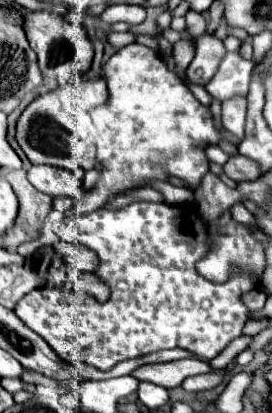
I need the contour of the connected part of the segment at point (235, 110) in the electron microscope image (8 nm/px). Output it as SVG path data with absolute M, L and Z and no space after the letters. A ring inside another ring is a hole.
M231 98L231 102L223 102L223 126L237 138L237 144L245 138L245 98Z

